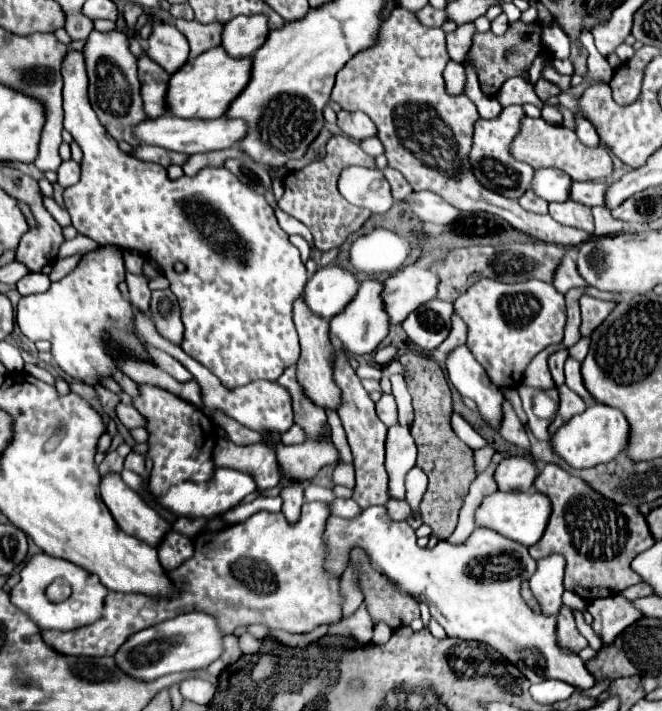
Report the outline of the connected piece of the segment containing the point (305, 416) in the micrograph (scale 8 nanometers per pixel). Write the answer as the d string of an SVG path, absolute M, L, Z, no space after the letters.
M295 366L287 368L281 378L277 380L283 388L289 390L291 402L293 402L293 414L295 424L303 428L307 440L325 440L331 442L331 436L327 432L327 414L323 408L317 408L301 390L301 386L295 380Z

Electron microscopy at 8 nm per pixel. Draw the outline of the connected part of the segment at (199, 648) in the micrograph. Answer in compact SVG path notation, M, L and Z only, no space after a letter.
M203 612L181 614L173 620L155 624L129 636L127 642L117 650L115 662L119 664L121 672L127 672L127 676L143 682L153 682L167 674L189 672L211 664L223 652L221 638L223 634L217 630L213 616L207 616Z

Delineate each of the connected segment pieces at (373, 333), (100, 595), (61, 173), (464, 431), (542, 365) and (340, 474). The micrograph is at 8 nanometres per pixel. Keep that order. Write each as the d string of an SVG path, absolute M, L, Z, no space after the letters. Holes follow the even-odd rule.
M365 280L365 282L361 282L355 298L347 304L347 308L343 312L335 314L329 320L329 336L335 336L337 340L341 340L345 352L355 354L355 356L369 354L387 336L389 318L387 318L387 314L383 310L381 290L383 290L383 284L377 282L377 280Z
M39 552L35 556L31 556L31 560L23 566L21 570L21 580L17 586L11 588L9 596L13 600L13 604L25 612L39 628L43 630L75 630L87 624L95 624L95 620L99 620L103 616L103 604L107 598L107 588L103 588L103 584L99 582L97 576L91 576L91 572L87 572L85 568L63 560L63 558L55 558L55 556L47 556L45 552ZM63 578L71 584L71 596L65 602L51 602L45 596L45 588L57 580Z
M67 160L67 162L61 162L59 170L57 170L57 182L67 188L67 186L73 186L79 182L79 176L81 176L81 168L77 162L73 160Z
M453 414L453 416L451 416L451 428L453 428L453 432L455 432L469 448L473 448L473 450L483 448L483 446L487 444L459 414Z
M553 344L531 360L531 364L527 366L527 372L523 372L523 386L531 386L539 390L555 388L555 382L551 380L551 372L547 368L547 356L559 348L563 348L563 344Z
M339 460L335 464L335 470L331 474L331 480L333 484L341 484L341 486L347 486L347 488L353 488L355 486L355 472L353 472L353 464L347 464L343 460Z

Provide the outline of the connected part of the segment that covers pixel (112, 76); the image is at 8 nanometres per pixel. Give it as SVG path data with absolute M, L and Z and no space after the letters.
M93 30L83 48L87 76L89 76L89 100L99 118L99 122L107 128L107 132L115 140L125 140L133 146L139 146L139 140L133 136L131 126L143 122L145 112L139 96L139 80L137 80L137 58L129 50L129 38L119 30L99 32Z

